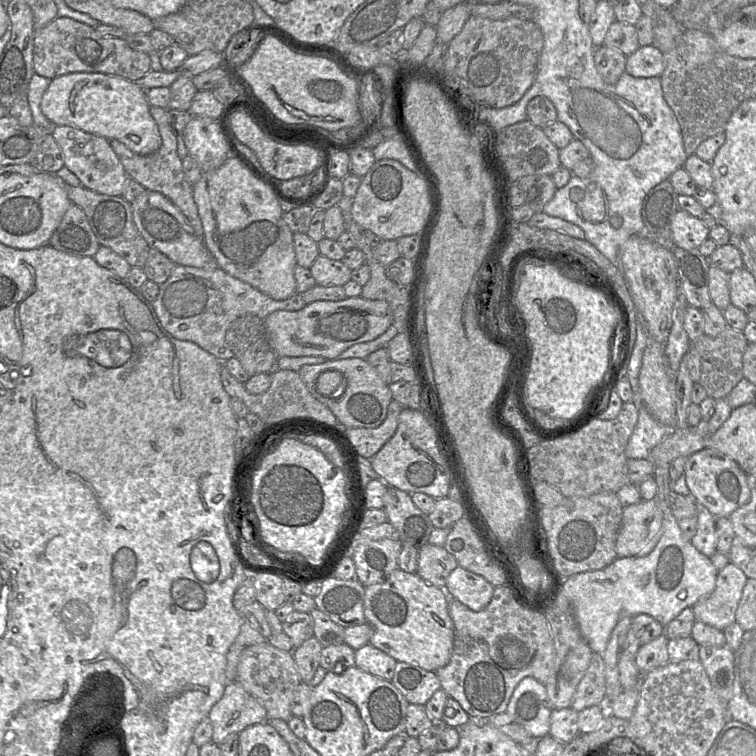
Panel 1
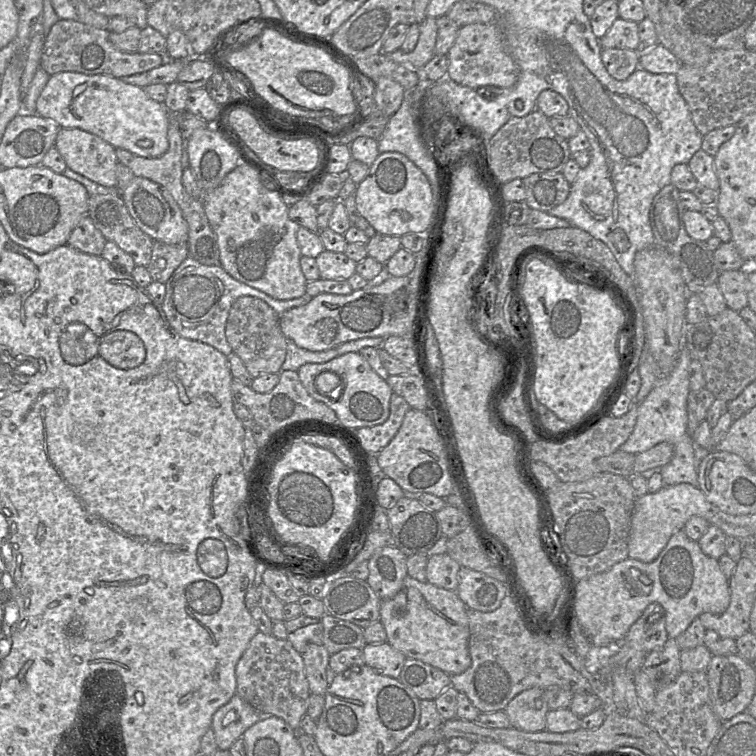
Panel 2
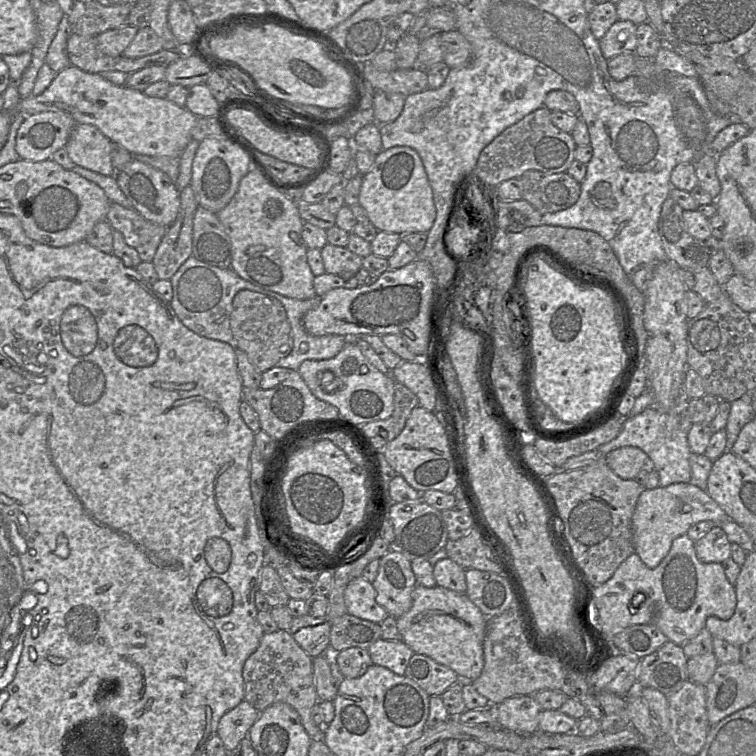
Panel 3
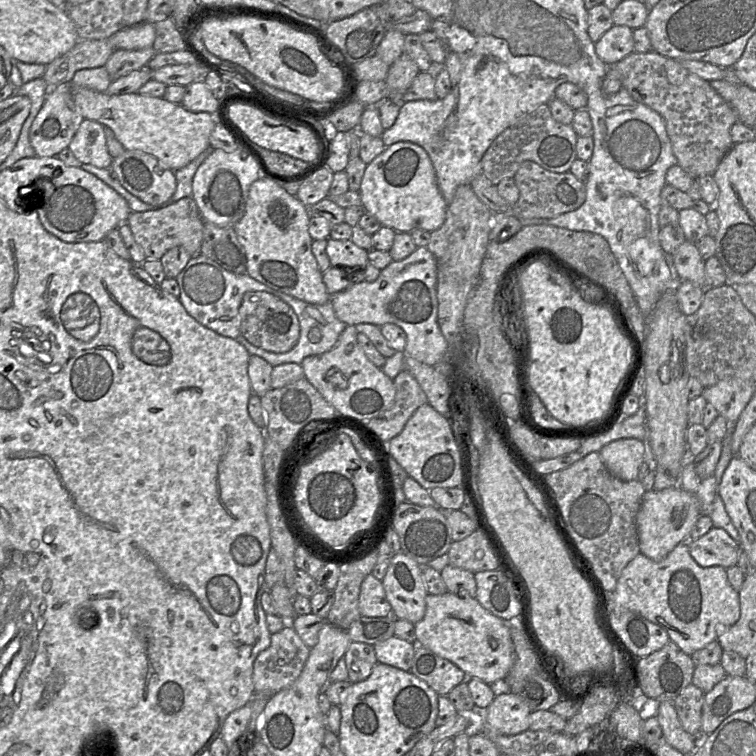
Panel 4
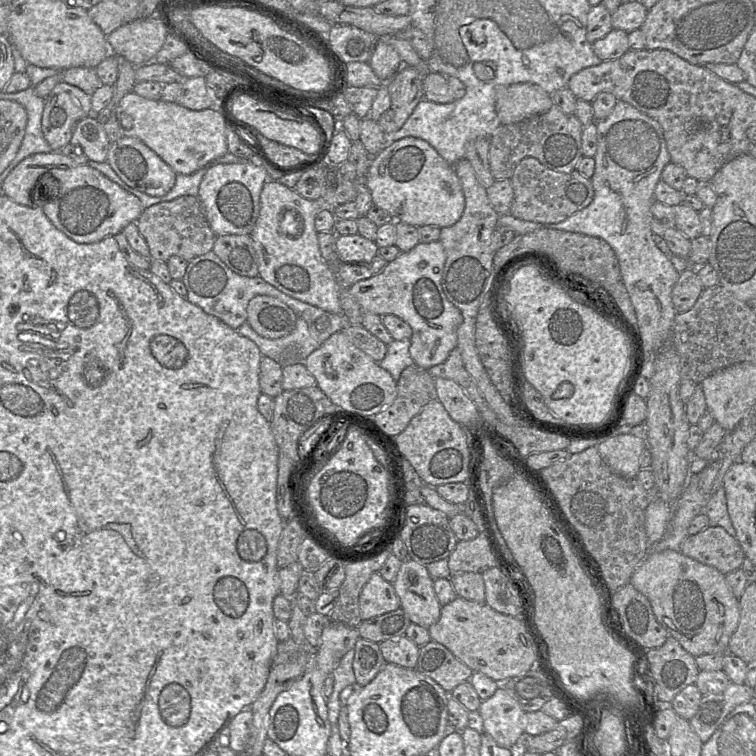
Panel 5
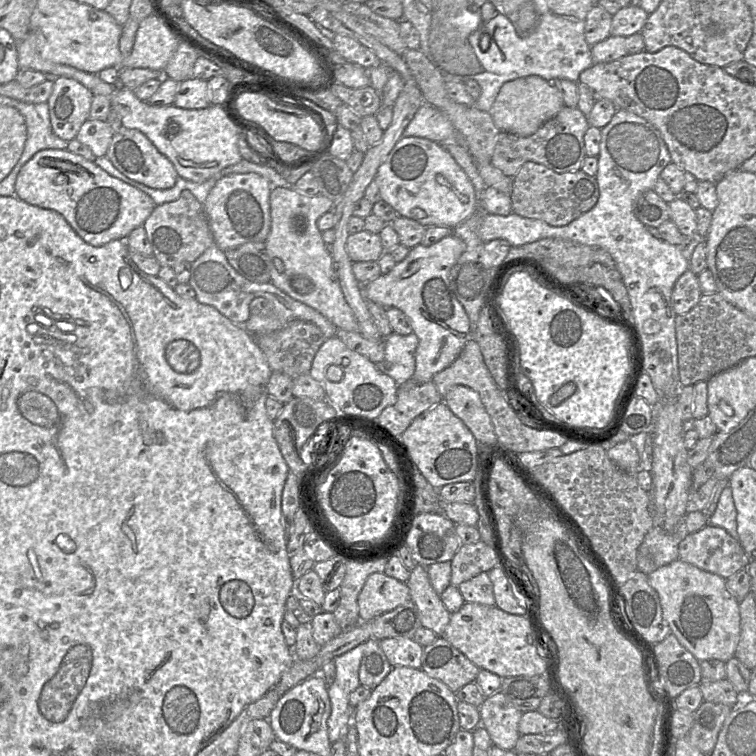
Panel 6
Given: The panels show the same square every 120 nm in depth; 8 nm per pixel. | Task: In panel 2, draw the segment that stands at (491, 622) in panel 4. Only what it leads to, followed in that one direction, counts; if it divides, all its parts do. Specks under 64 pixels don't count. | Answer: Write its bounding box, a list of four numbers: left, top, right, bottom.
[379,576,471,675]

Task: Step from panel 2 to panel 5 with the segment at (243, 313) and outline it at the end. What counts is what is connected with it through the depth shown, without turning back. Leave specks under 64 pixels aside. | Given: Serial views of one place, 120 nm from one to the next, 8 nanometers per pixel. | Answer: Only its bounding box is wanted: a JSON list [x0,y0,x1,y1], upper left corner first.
[246,295,296,339]

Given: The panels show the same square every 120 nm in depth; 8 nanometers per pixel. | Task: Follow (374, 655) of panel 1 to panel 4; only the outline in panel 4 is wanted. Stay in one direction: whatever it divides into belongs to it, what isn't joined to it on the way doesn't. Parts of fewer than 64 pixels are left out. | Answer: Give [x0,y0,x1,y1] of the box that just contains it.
[374,636,418,671]

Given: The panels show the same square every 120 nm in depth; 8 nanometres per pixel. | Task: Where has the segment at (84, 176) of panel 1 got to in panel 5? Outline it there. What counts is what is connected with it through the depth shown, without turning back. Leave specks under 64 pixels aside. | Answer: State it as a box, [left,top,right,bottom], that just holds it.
[70,115,111,161]

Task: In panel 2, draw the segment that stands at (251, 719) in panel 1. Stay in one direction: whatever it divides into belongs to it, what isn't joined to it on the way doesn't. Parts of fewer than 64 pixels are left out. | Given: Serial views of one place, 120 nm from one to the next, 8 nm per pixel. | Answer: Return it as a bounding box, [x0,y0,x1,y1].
[211,694,262,750]

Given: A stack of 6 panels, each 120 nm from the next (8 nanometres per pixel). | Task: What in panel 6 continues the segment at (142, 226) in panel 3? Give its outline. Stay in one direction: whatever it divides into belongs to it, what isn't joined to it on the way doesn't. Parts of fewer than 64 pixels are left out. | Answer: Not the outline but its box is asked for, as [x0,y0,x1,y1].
[143,190,214,267]

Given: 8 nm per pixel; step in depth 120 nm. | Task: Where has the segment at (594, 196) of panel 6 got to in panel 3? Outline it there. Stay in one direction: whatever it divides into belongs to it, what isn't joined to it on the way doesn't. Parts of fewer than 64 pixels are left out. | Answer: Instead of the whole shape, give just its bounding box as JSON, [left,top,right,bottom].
[520,171,580,215]

